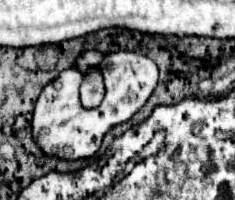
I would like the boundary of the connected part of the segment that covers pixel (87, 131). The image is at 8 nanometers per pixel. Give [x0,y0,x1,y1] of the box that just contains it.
[31,51,159,161]

